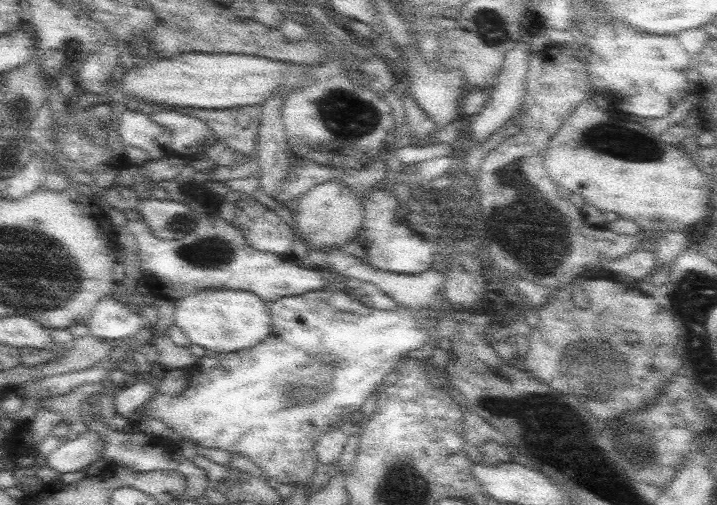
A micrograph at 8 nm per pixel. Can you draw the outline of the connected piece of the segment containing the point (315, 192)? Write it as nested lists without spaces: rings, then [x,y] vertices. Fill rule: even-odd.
[[[341,180],[319,184],[301,197],[299,208],[292,215],[296,222],[295,231],[307,247],[324,251],[343,247],[346,242],[357,239],[358,230],[365,221],[365,199],[357,196]]]

